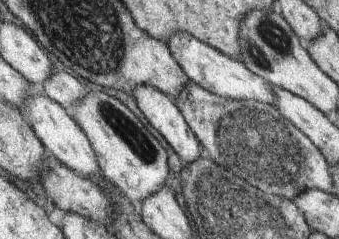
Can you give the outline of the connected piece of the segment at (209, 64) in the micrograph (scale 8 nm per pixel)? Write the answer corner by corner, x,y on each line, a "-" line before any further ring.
180,31
173,34
167,43
174,58
180,63
190,80
197,82
206,90
227,99
255,100
271,105
275,101
273,88
267,80
254,74
244,61
224,54
224,51
210,46
207,42
196,38
196,35
188,31

